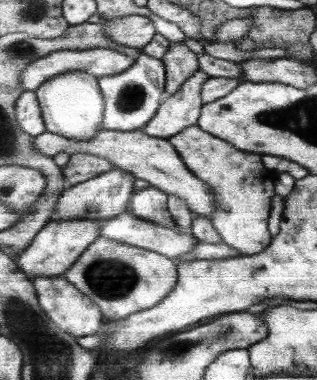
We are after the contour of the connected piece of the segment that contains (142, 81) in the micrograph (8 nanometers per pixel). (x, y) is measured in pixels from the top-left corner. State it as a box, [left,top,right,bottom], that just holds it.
[101,50,165,132]

